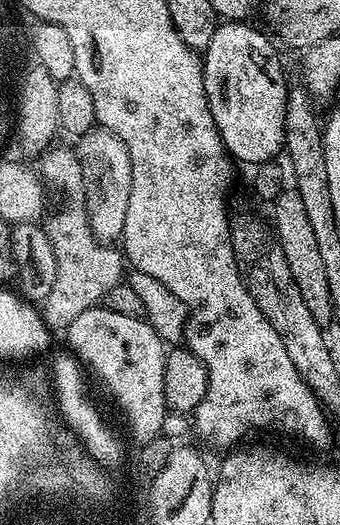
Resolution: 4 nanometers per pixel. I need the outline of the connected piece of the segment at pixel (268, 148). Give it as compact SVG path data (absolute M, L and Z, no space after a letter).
M223 22L218 25L209 46L202 53L203 77L205 78L205 94L209 102L209 110L213 114L213 122L217 122L217 130L225 142L228 152L240 165L258 166L276 159L275 156L284 151L285 114L287 113L287 90L289 81L283 73L283 64L275 53L273 45L267 41L266 31L258 32L250 28L247 22Z

